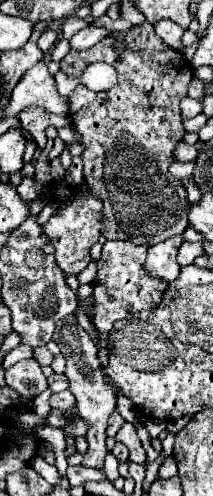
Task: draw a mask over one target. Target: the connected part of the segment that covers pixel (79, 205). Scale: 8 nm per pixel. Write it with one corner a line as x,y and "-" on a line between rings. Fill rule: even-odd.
51,182
45,188
45,196
49,200
53,200
59,208
43,224
43,234
47,236
49,244
55,248
55,260
57,260
57,266
63,270
63,274
77,276
91,262
89,250
101,236
103,202
97,196
93,196
91,192
87,196
79,196
75,186
63,186
63,184
55,184
55,182

